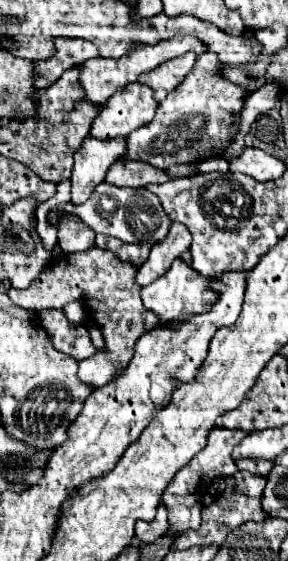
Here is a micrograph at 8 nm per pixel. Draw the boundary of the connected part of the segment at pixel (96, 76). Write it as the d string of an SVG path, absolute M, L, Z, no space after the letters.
M181 36L181 38L171 38L171 40L161 40L157 44L133 44L131 50L117 58L117 60L105 60L105 58L95 58L95 60L87 60L81 66L81 86L85 86L85 98L89 98L89 102L101 102L105 104L109 100L109 96L113 96L119 88L127 86L129 82L135 82L137 76L141 72L149 72L155 66L159 66L161 62L167 62L171 58L177 58L185 52L195 52L201 54L205 52L205 44L193 36Z

